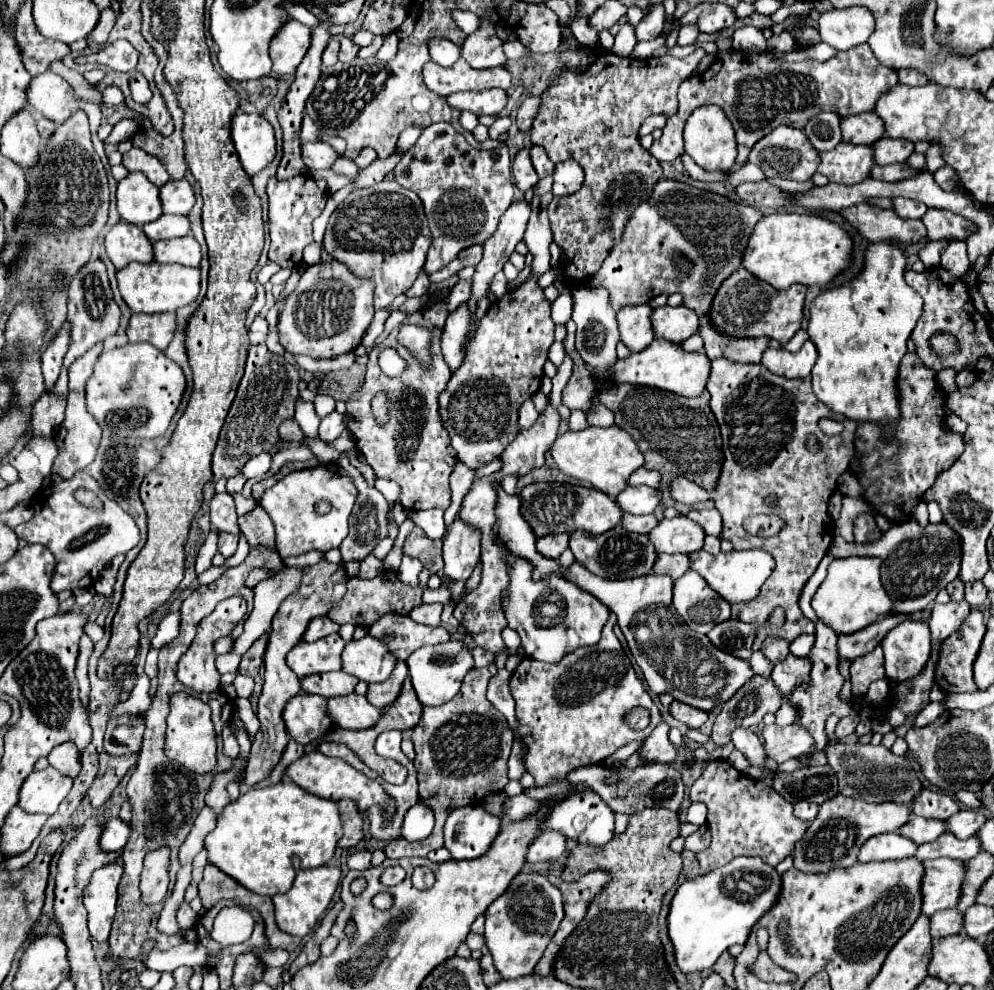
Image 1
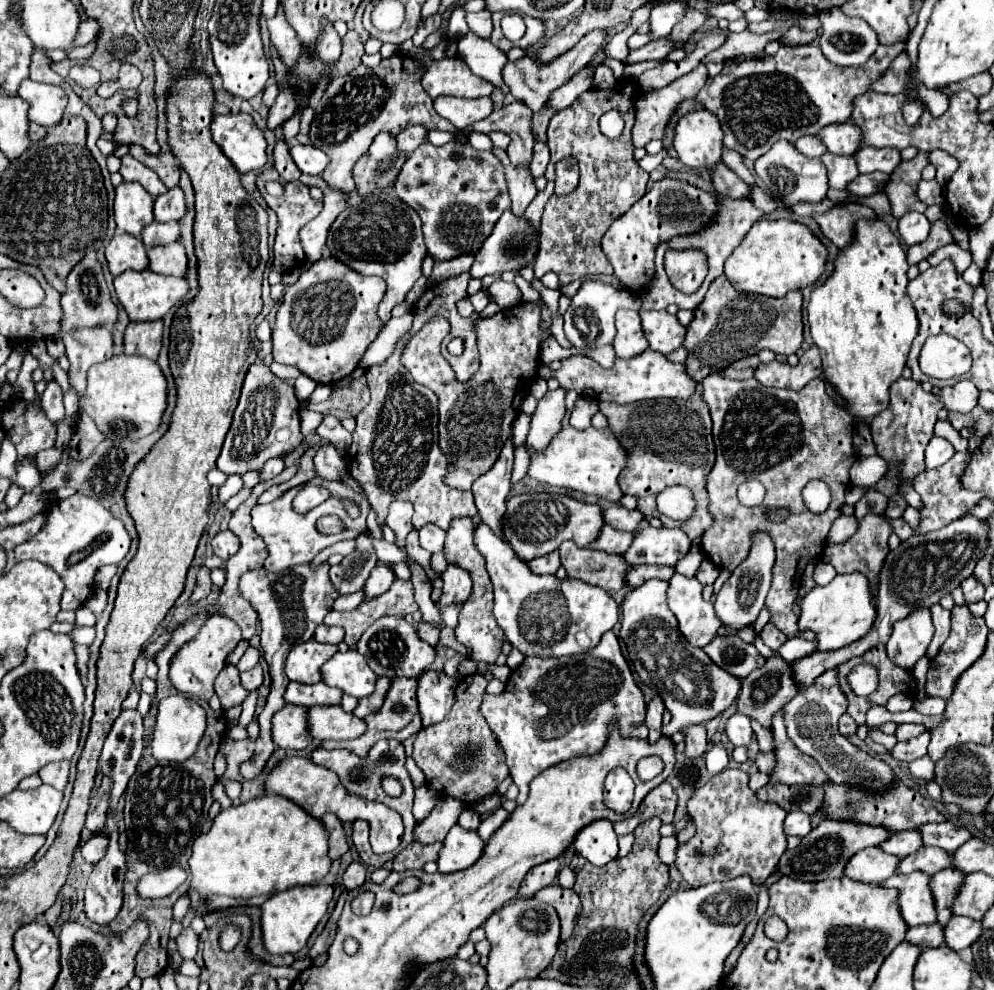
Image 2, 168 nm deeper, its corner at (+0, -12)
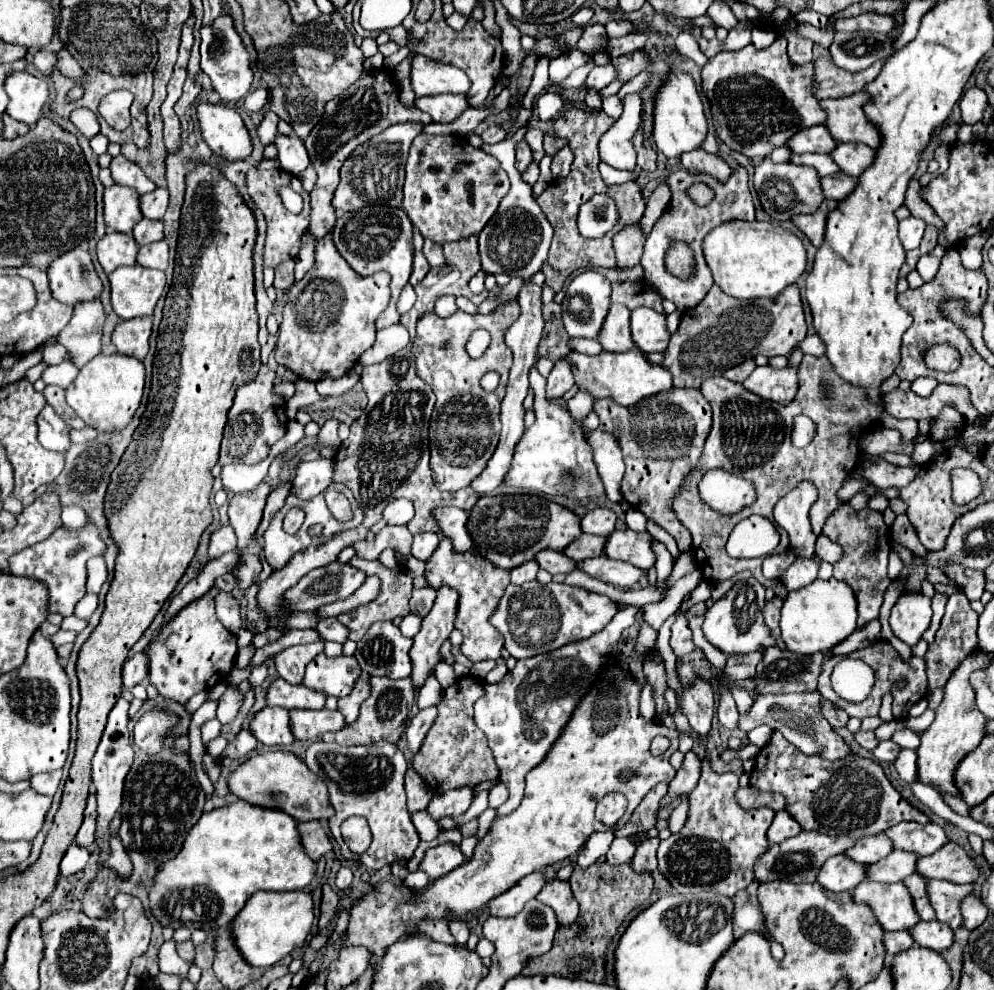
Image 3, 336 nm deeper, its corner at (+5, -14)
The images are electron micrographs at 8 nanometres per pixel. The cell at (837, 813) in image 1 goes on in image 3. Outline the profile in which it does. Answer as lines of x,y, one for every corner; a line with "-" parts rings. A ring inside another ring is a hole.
803,830
795,838
787,838
781,844
771,844
771,848
759,858
759,864
755,864
755,878
759,882
771,882
771,880
785,880
785,882
815,882
817,872
835,854
843,854
847,848
853,848
855,840
847,836
829,836
823,832
811,832

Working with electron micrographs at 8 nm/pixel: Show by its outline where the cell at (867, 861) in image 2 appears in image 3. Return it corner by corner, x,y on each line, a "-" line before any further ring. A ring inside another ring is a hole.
845,854
833,856
819,870
817,882
831,892
851,892
867,878
867,864
857,864

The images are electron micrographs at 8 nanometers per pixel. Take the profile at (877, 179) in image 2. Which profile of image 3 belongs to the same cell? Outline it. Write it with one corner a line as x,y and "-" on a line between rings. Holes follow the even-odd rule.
843,172
835,174
835,176
825,176
821,178
821,184
823,184
823,194
825,198
833,198
833,200
843,200
847,198
859,184
859,178
853,178
853,176
847,176

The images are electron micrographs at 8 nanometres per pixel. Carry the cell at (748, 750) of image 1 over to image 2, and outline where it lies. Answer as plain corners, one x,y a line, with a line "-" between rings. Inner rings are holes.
734,712
728,722
726,722
726,736
734,746
748,746
752,738
752,728
750,728
750,718

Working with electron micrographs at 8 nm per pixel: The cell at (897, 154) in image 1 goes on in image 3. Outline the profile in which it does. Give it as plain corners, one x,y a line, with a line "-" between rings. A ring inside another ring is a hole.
837,144
837,148
831,152
831,158
839,164
841,172
861,176
865,168
875,162
875,150
863,144

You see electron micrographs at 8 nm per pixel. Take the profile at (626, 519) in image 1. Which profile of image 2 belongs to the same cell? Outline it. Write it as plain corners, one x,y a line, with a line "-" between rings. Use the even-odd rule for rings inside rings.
604,526
596,538
596,542
590,544
592,550
604,550
606,554
624,554
624,550
632,544
634,534
632,532
618,532
610,526

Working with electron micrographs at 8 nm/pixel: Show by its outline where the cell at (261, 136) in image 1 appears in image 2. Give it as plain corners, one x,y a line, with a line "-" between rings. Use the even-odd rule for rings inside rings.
214,114
210,130
214,142
240,174
266,164
266,140
250,114

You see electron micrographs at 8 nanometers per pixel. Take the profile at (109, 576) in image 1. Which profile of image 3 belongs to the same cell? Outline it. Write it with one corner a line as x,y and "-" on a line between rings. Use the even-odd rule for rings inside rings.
86,593
85,596
76,604
74,615
88,620
98,606
98,597
95,594

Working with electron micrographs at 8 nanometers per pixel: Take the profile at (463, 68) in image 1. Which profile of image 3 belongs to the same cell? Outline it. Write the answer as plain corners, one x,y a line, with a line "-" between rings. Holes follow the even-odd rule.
417,54
413,60
411,84
417,96
435,96
431,90
439,90
439,94
467,94
471,88
471,80
463,70
431,60
423,54

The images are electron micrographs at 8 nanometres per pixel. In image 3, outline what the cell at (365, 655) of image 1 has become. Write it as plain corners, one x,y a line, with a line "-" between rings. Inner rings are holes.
319,654
311,664
307,664
303,684
313,690
323,690
329,696
349,696
355,682
361,676
359,662
351,656
335,656
329,658
325,654

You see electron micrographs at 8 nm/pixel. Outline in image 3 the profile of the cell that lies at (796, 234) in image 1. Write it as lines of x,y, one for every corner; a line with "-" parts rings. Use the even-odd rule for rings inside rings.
771,220
727,222
707,234
703,250
715,282
733,298
775,298
785,286
795,284
807,268
807,252
801,238

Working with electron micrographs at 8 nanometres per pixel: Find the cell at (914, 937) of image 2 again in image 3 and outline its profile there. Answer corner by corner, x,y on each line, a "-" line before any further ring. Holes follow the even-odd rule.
899,930
899,932
885,932
885,948
887,948
887,954
889,958
899,954
899,952
905,952
907,948
913,948
915,940
913,936
907,932
907,930

